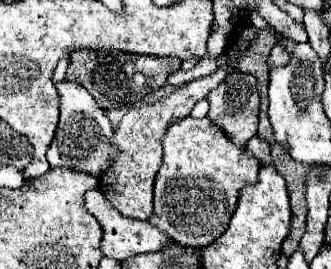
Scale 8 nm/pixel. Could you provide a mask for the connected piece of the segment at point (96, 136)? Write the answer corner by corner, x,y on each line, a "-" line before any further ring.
64,78
56,82
56,90
60,96
60,122
52,144
48,146
48,162
52,168
72,168
86,174
96,174
98,178
100,172
104,172
104,166
108,166
108,158
116,154
116,150
108,146
108,138
114,134
114,128
106,112
96,104
82,84

